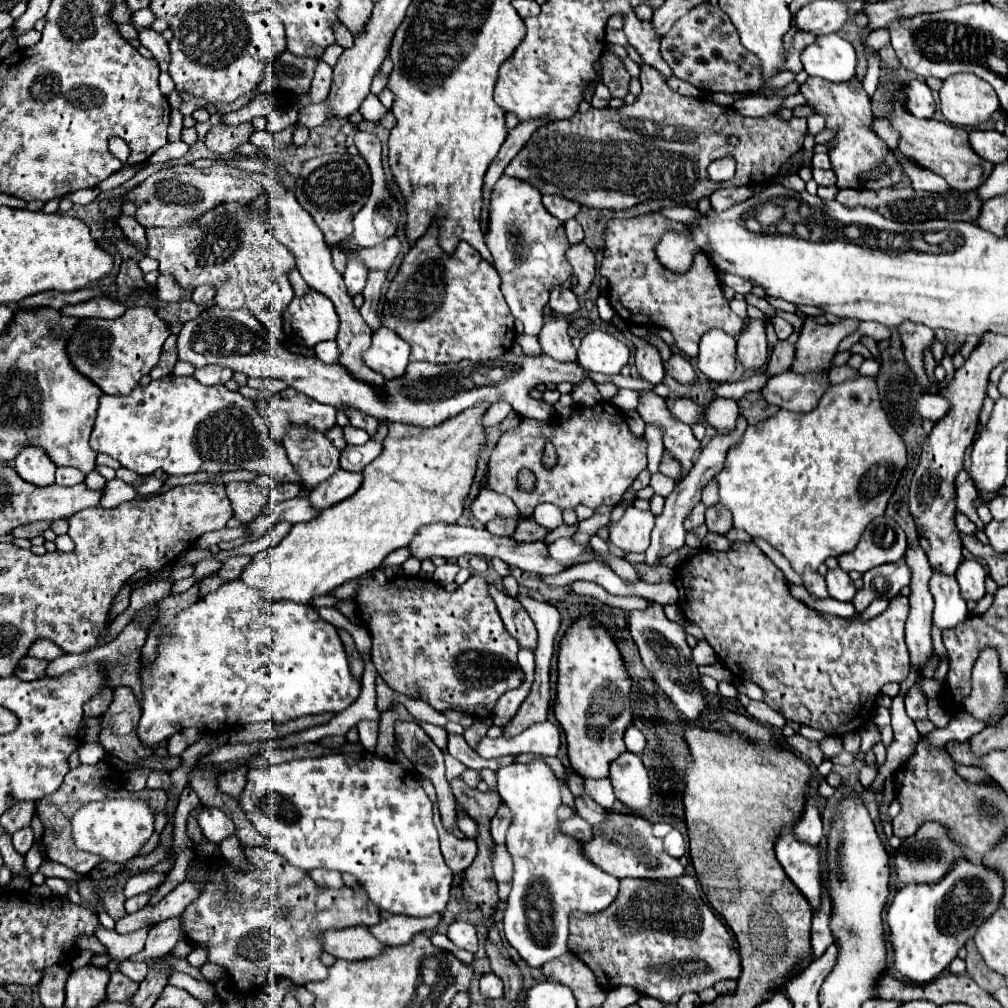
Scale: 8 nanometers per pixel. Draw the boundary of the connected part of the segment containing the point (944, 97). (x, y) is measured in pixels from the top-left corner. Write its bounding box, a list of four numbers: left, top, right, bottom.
[939,74,999,126]

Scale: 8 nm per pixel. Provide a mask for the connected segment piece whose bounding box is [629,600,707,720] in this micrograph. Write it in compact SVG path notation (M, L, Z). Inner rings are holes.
M651 600L645 610L629 612L629 630L639 648L641 660L643 660L645 668L651 672L657 686L673 700L673 704L683 712L683 716L687 720L699 718L699 714L707 706L707 702L705 702L705 694L703 694L703 688L699 682L697 664L693 662L691 648L685 642L685 628L675 622L669 622L663 612L663 606Z

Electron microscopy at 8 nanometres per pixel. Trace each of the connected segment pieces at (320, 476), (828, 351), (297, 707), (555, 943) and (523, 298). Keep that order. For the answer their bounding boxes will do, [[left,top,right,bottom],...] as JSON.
[[283,428,339,488],[791,318,859,374],[137,580,361,746],[496,758,619,968],[485,174,571,336]]

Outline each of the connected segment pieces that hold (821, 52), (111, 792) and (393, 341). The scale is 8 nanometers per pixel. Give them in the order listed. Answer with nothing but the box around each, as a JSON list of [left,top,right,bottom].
[[801,34,857,82],[35,762,167,874],[363,326,409,378]]

